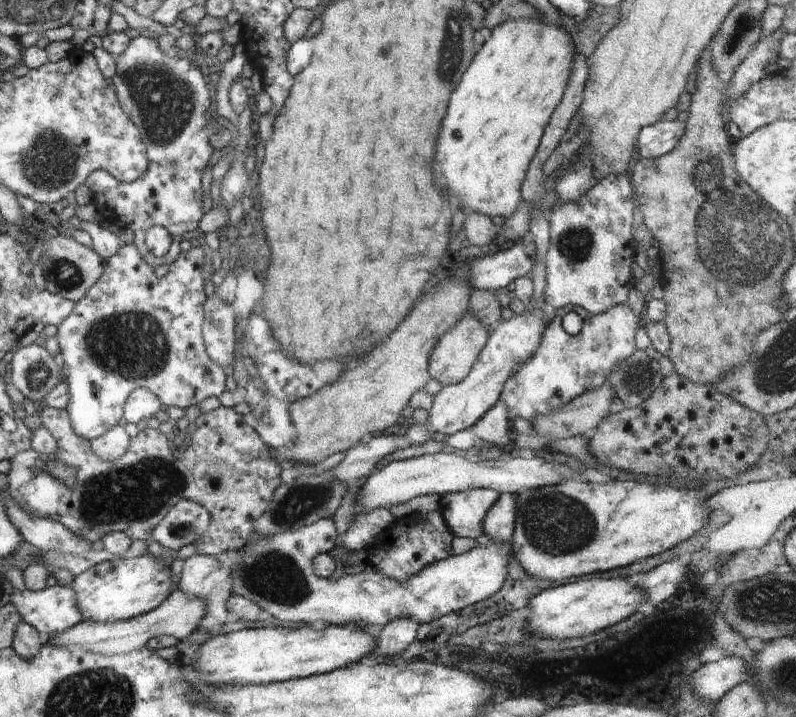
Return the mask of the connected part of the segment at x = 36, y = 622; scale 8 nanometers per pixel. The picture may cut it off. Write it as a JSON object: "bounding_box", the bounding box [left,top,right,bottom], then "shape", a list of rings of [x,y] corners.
{"bounding_box":[10,584,83,642],"shape":[[[57,584],[39,591],[26,589],[23,592],[14,589],[10,602],[16,606],[22,620],[41,634],[42,642],[49,640],[50,635],[69,629],[83,620],[83,612],[79,607],[78,598],[75,596],[74,587],[71,586],[63,587]]]}

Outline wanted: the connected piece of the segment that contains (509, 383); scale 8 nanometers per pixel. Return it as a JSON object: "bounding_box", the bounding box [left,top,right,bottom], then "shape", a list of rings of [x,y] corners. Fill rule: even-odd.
{"bounding_box":[500,304,639,423],"shape":[[[627,304],[614,305],[614,308],[598,314],[590,314],[583,308],[572,305],[559,308],[546,327],[546,332],[544,332],[535,353],[525,363],[522,363],[504,383],[500,399],[506,403],[510,423],[514,422],[515,416],[521,416],[529,421],[538,415],[544,416],[586,391],[596,390],[606,384],[607,374],[610,374],[612,367],[636,352],[634,336],[639,329],[638,322],[638,316]],[[568,312],[576,312],[583,319],[583,328],[577,335],[566,333],[562,327],[562,317]]]}

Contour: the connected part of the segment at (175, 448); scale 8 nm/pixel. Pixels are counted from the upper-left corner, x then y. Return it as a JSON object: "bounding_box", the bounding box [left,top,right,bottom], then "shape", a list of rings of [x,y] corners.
{"bounding_box":[157,407,202,453],"shape":[[[188,407],[184,409],[184,412],[180,412],[178,416],[172,414],[168,422],[162,422],[157,428],[158,432],[162,432],[166,436],[172,452],[183,453],[186,450],[191,436],[196,430],[196,420],[200,414],[202,413],[198,407]]]}

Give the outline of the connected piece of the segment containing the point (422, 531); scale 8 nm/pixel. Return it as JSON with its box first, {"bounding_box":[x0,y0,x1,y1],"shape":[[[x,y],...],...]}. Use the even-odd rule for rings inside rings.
{"bounding_box":[366,510,454,581],"shape":[[[439,510],[425,515],[397,517],[393,524],[382,531],[366,549],[368,569],[399,581],[406,580],[425,566],[448,558],[451,555],[453,538],[454,534],[446,526]]]}

